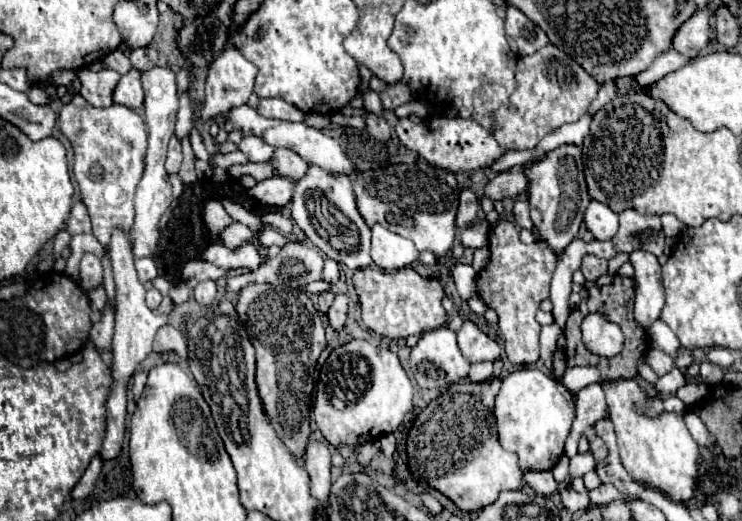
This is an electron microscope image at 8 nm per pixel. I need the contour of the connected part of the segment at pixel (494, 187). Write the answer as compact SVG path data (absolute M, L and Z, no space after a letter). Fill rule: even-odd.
M501 172L493 180L487 182L485 194L491 200L503 200L503 198L515 198L517 194L529 190L529 178L527 174L517 172Z

